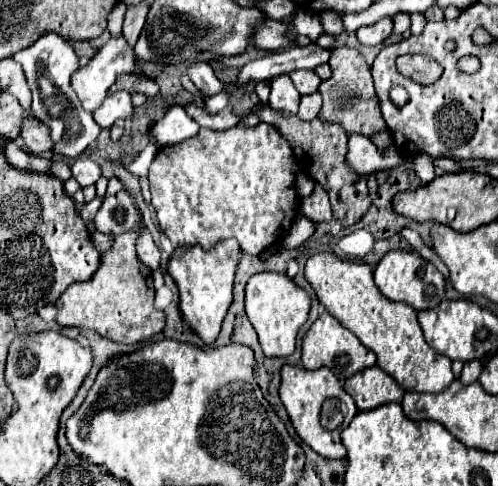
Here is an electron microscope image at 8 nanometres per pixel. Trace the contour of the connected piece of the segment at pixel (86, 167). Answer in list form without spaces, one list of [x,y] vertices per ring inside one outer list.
[[[80,157],[72,165],[72,177],[80,183],[80,187],[88,187],[88,185],[94,185],[102,177],[102,171],[100,171],[100,165],[94,159]]]

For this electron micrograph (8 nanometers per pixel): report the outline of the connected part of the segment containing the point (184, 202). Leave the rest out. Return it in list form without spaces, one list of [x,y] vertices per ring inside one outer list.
[[[258,123],[256,127],[236,125],[224,131],[200,127],[198,135],[178,145],[160,147],[150,165],[148,179],[160,229],[174,247],[198,243],[202,249],[210,249],[228,237],[236,237],[244,253],[258,255],[272,243],[278,243],[294,223],[300,205],[300,195],[296,193],[298,171],[300,163],[288,141],[272,125]]]

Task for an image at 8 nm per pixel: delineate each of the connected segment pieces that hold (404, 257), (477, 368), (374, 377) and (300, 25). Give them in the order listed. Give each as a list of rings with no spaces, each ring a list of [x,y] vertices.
[[[390,251],[386,253],[374,269],[374,281],[380,293],[390,301],[402,301],[416,311],[432,309],[444,299],[444,277],[442,273],[426,259],[414,251]]]
[[[472,359],[468,363],[464,363],[464,369],[462,369],[462,375],[460,375],[460,381],[464,381],[466,385],[478,381],[480,377],[480,371],[482,371],[482,363],[478,359]]]
[[[378,365],[348,377],[344,389],[352,393],[360,411],[376,409],[386,403],[400,403],[404,397],[404,389]]]
[[[300,9],[296,19],[294,19],[294,29],[306,37],[310,37],[312,41],[316,41],[322,33],[324,33],[324,27],[320,25],[320,19],[318,19],[318,13],[316,11],[310,11],[310,9]]]

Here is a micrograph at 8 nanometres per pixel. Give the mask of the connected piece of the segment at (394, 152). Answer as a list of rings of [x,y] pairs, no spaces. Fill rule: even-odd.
[[[352,133],[348,143],[346,161],[360,173],[360,175],[376,175],[376,173],[390,173],[402,169],[404,155],[392,145],[384,155],[376,149],[370,137],[360,137],[360,133]]]

